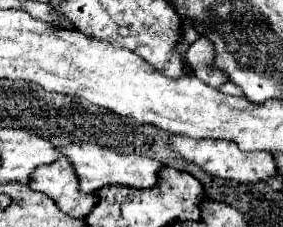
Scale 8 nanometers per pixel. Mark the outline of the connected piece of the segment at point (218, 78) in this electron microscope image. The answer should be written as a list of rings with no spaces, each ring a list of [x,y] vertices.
[[[199,38],[197,42],[193,42],[189,46],[189,50],[187,50],[187,62],[195,70],[195,76],[203,78],[203,82],[207,82],[209,86],[219,88],[223,82],[227,82],[227,78],[223,78],[223,74],[213,70],[213,66],[211,66],[211,56],[213,54],[215,52],[213,52],[211,42],[207,42],[205,38]]]

